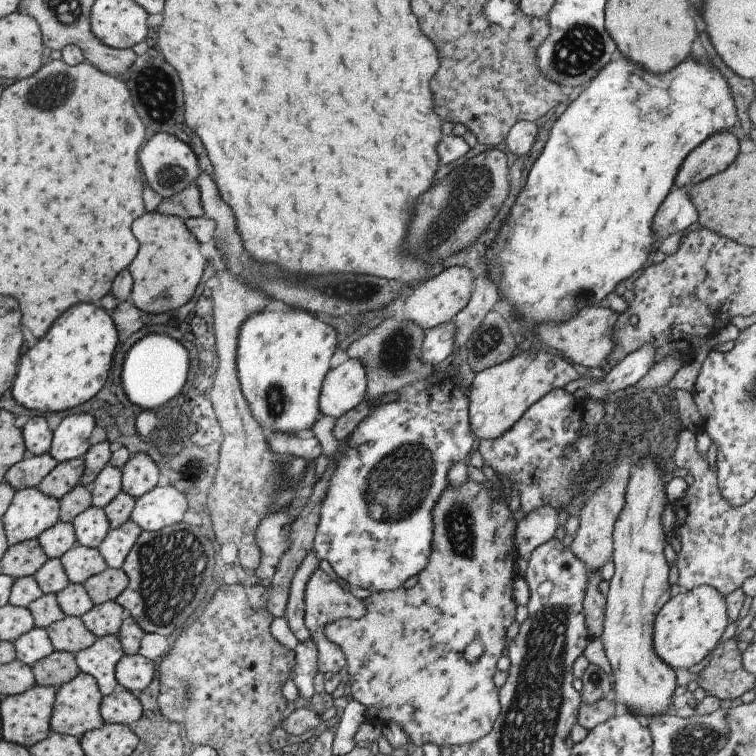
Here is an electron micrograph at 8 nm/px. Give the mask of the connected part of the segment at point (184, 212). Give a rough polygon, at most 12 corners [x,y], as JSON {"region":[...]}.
{"region":[[196,185],[161,198],[159,214],[181,218],[204,216]]}

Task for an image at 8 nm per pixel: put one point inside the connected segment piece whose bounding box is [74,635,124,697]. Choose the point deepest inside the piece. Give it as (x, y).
(99, 660)

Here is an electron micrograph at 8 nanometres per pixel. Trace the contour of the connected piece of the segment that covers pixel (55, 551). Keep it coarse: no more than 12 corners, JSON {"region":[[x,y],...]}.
{"region":[[58,521],[36,538],[47,559],[76,545],[71,522]]}

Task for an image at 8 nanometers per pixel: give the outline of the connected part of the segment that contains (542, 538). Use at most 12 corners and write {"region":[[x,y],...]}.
{"region":[[551,506],[523,516],[513,530],[513,548],[527,559],[551,540],[560,521]]}

